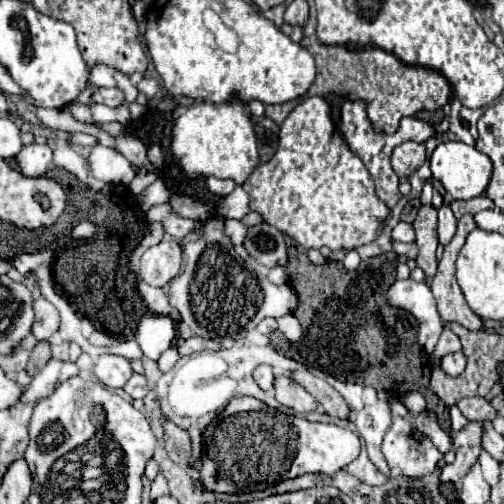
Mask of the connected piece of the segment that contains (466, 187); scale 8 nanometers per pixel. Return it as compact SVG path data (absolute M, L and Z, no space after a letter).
M460 141L438 143L438 147L430 155L430 169L432 169L432 177L438 179L444 185L444 189L448 191L448 195L454 199L480 197L486 191L490 175L492 175L490 159L484 153L480 153L476 147L470 147Z

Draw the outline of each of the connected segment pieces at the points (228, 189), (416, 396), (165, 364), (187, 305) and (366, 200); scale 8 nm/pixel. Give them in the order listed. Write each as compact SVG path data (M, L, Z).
M208 177L208 191L212 195L228 195L232 193L236 187L236 183L232 183L230 179L222 181L222 179L216 179L216 177Z
M410 391L410 393L406 393L404 399L402 399L402 403L410 409L412 415L418 415L420 411L426 409L426 401L424 401L424 397L422 397L418 391Z
M170 347L168 351L164 351L164 355L158 359L158 365L160 365L160 369L162 371L170 371L174 365L176 365L176 361L180 359L180 353L178 353L178 349L176 347Z
M212 217L182 239L182 273L168 283L168 297L170 305L178 309L182 321L194 335L204 339L230 337L238 341L256 329L262 319L278 319L294 313L296 291L290 285L272 285L256 277L234 251L224 221L224 217Z
M308 97L298 103L280 125L280 147L276 155L256 167L242 185L250 195L252 211L258 211L272 227L290 235L306 249L330 247L332 251L352 251L372 243L384 229L392 211L376 197L374 181L362 159L350 151L343 135L330 117L330 105L322 97Z

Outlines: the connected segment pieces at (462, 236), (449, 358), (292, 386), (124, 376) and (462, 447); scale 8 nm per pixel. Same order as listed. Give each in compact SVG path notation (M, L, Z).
M464 215L458 221L458 231L452 237L452 241L444 247L444 255L438 263L438 273L432 279L432 293L438 301L438 311L440 311L442 321L460 323L466 329L482 329L482 321L468 307L468 303L454 279L454 263L456 263L458 251L462 249L468 233L474 229L476 229L476 223L474 223L472 215Z
M458 351L458 353L448 353L448 355L442 357L440 367L444 369L444 373L456 377L456 375L460 375L460 373L464 371L464 367L466 367L466 359L464 359L462 351Z
M278 377L274 381L274 391L276 391L276 399L294 411L310 413L316 409L316 399L290 377Z
M102 355L96 361L96 377L108 387L124 387L132 377L130 361L118 355Z
M478 421L468 423L458 435L454 435L452 447L456 453L456 461L452 465L442 467L440 483L458 483L464 475L468 475L468 471L478 461L478 455L482 451L480 435L482 435L482 427Z

